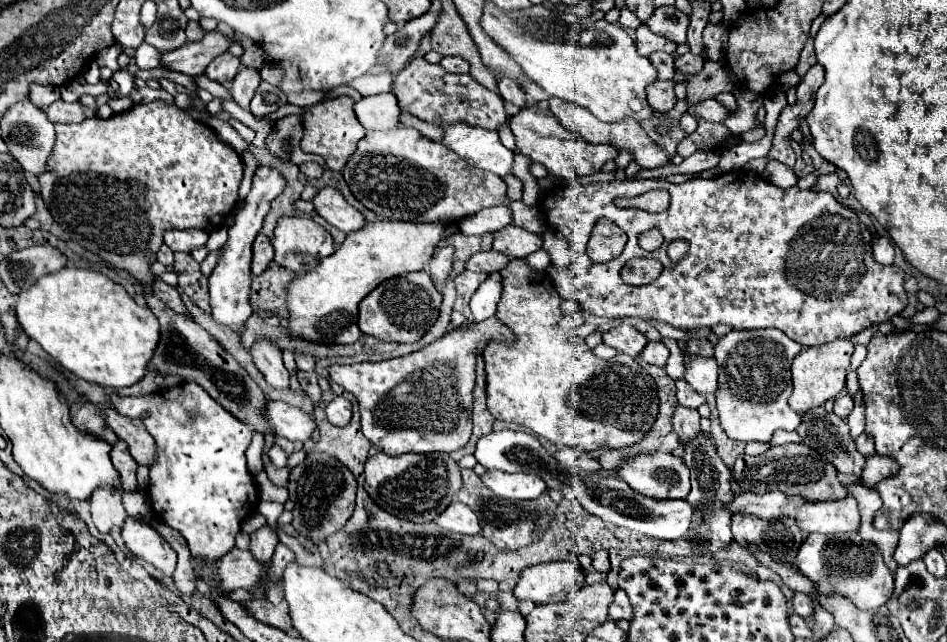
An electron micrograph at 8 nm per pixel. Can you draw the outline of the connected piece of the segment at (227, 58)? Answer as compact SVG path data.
M223 53L219 55L205 71L205 75L217 83L225 83L229 85L233 81L233 77L239 73L241 67L241 59L231 55L231 53Z

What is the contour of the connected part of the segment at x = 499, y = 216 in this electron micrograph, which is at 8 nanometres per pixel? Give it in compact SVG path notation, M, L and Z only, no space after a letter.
M499 205L499 209L489 207L483 209L481 213L469 215L459 223L459 229L467 235L483 235L483 233L495 233L499 227L511 225L511 209L505 205Z

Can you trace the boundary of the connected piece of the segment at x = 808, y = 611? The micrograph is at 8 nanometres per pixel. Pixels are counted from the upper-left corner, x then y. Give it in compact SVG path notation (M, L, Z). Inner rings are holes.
M795 593L795 597L793 597L793 605L795 605L795 613L801 615L801 617L805 617L805 619L813 617L815 607L817 607L815 601L813 601L809 595L803 595L803 593Z

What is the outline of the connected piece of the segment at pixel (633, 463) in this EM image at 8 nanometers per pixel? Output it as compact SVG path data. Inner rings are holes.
M653 451L653 453L641 453L635 457L627 457L615 469L615 473L619 479L629 483L633 487L633 491L651 495L653 499L685 499L687 491L691 489L687 465L683 463L683 459L679 455L673 455L673 453Z

